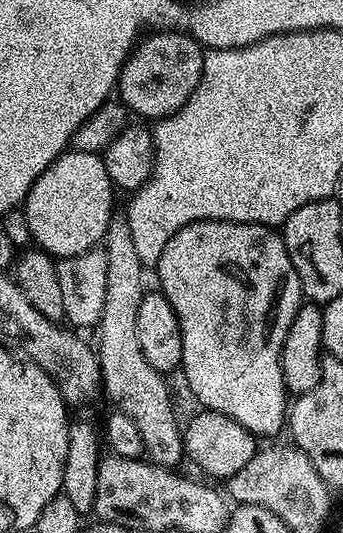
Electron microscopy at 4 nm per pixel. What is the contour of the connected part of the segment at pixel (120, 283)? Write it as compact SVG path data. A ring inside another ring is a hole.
M116 212L110 217L106 231L104 251L107 258L106 296L104 310L98 323L100 344L96 353L100 361L101 383L107 392L112 405L117 411L128 414L132 422L140 429L144 438L147 459L157 467L172 470L185 457L185 439L176 420L174 408L170 402L170 394L166 386L167 380L154 367L148 365L140 350L140 342L136 331L136 313L144 295L142 275L144 269L136 255L130 233L124 229L125 213Z

